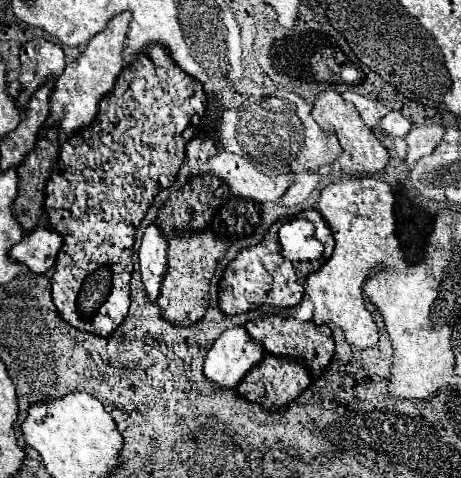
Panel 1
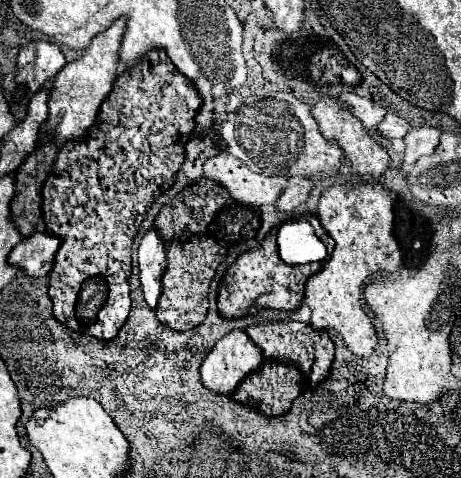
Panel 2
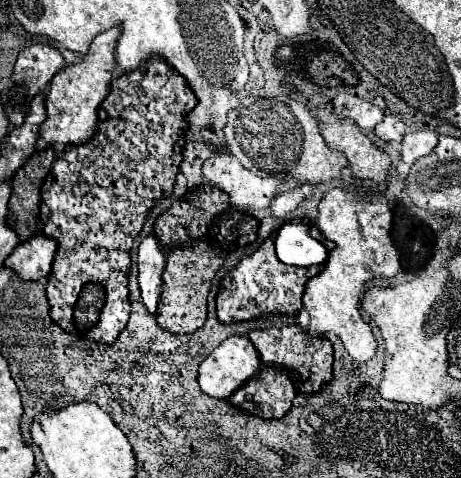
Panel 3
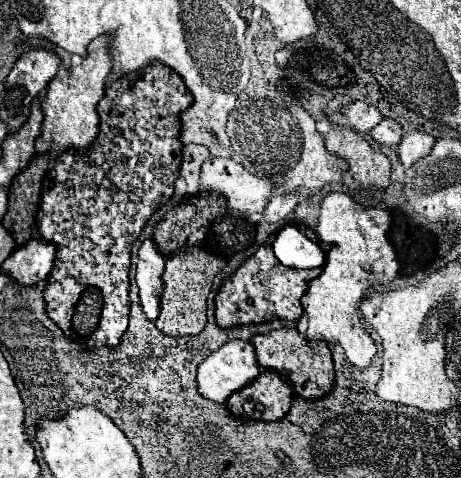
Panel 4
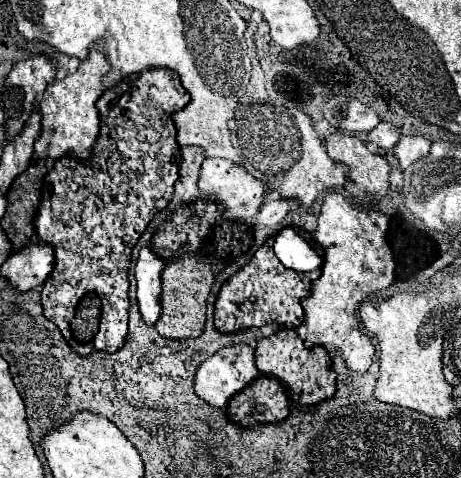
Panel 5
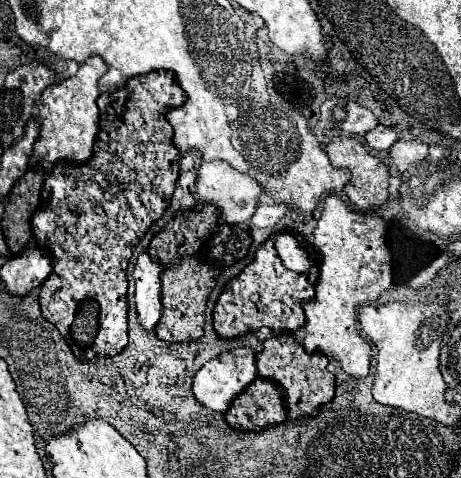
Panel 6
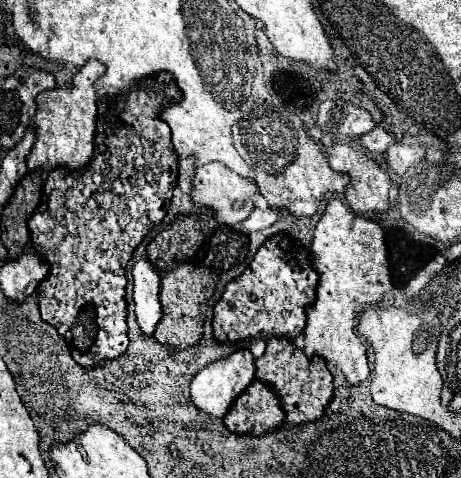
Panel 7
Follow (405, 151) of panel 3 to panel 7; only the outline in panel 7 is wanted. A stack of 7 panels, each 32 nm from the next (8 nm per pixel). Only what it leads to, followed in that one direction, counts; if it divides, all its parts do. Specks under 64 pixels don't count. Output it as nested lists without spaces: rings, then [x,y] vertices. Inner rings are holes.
[[[392,144],[386,154],[386,166],[392,170],[396,176],[402,176],[410,166],[420,164],[424,160],[426,150],[422,146],[406,146],[406,144]]]

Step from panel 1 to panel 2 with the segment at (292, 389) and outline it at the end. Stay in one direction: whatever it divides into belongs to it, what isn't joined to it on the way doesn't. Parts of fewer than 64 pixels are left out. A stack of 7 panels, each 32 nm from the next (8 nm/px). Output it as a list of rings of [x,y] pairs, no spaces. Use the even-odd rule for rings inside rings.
[[[264,362],[260,370],[256,370],[236,388],[236,392],[232,394],[232,400],[244,406],[252,406],[264,416],[278,416],[288,412],[288,408],[292,406],[292,400],[302,392],[302,384],[304,384],[304,376],[302,372],[298,372],[296,366],[290,366],[284,362]]]

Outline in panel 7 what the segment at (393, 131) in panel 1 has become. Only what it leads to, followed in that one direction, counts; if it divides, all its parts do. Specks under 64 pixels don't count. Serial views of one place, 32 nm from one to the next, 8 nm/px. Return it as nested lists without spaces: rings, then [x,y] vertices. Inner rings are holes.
[[[376,126],[372,132],[368,132],[368,134],[364,134],[360,138],[362,148],[368,150],[368,152],[372,152],[372,154],[384,154],[386,148],[392,142],[394,142],[394,136],[390,132],[386,132],[384,128],[380,128],[380,126]]]

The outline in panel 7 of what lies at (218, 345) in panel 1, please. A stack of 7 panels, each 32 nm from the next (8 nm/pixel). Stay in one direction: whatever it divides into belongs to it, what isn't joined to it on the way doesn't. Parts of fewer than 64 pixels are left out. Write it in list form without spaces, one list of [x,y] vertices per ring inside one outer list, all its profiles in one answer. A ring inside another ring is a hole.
[[[240,348],[232,352],[228,358],[220,358],[218,362],[212,362],[210,366],[196,374],[196,378],[190,384],[190,400],[200,412],[206,412],[212,418],[224,418],[224,414],[232,406],[232,400],[236,400],[236,396],[240,396],[240,392],[244,392],[244,388],[248,388],[248,384],[252,382],[254,382],[252,354],[250,350]]]

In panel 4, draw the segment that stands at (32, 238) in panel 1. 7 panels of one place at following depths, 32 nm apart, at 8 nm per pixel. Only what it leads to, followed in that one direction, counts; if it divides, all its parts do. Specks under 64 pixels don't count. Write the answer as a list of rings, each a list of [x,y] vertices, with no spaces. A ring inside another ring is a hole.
[[[30,240],[26,246],[16,248],[4,264],[2,272],[16,280],[20,286],[32,286],[46,280],[54,264],[56,246],[44,240]]]

